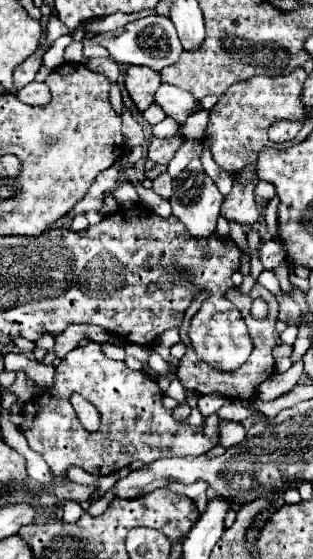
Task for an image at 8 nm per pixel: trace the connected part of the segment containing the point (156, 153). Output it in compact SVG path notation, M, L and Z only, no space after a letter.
M176 136L170 138L170 140L152 138L152 140L150 140L150 146L148 146L148 158L150 158L156 166L168 164L180 144L182 144L182 142L180 142Z

